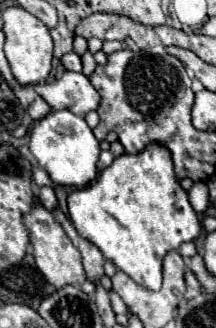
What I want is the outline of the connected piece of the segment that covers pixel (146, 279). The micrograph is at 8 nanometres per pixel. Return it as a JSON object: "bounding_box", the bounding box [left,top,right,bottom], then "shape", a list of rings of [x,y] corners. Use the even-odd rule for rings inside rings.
{"bounding_box":[68,143,200,291],"shape":[[[150,143],[142,153],[138,155],[120,155],[114,159],[114,163],[100,171],[96,183],[76,189],[68,195],[68,213],[70,221],[74,223],[80,237],[94,243],[102,255],[116,265],[116,269],[124,271],[128,277],[132,277],[138,285],[158,291],[162,285],[162,259],[168,251],[178,249],[184,241],[194,241],[200,233],[200,221],[196,211],[192,209],[186,191],[180,187],[172,157],[168,155],[166,147],[160,147],[160,143]]]}

